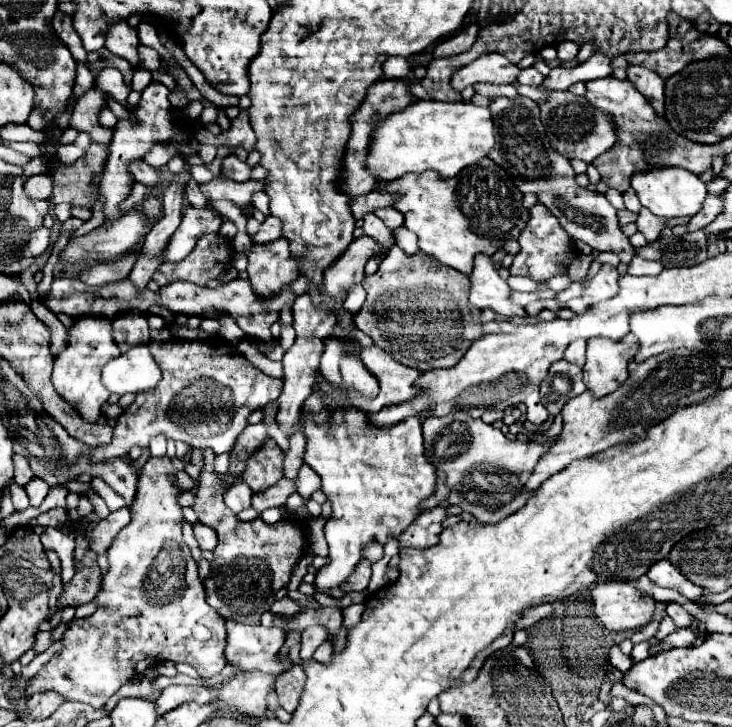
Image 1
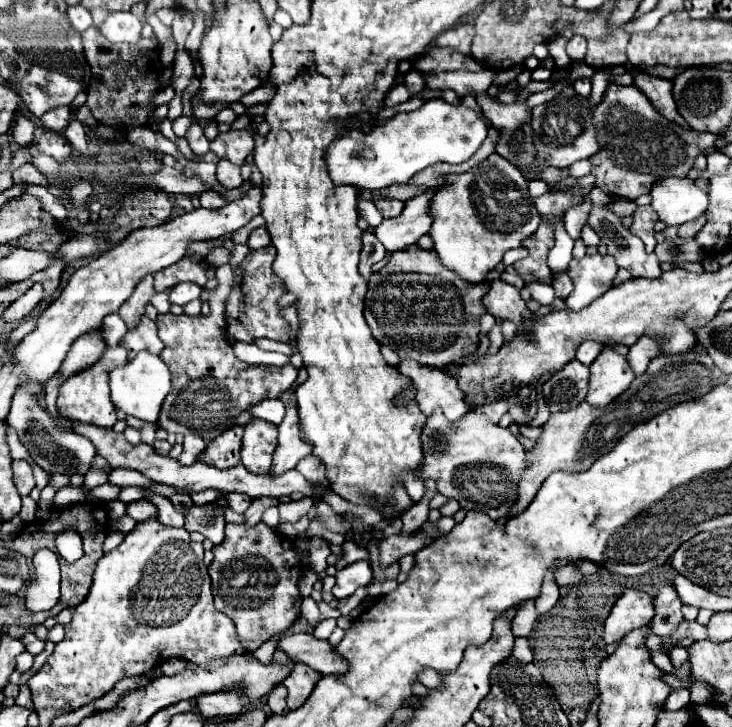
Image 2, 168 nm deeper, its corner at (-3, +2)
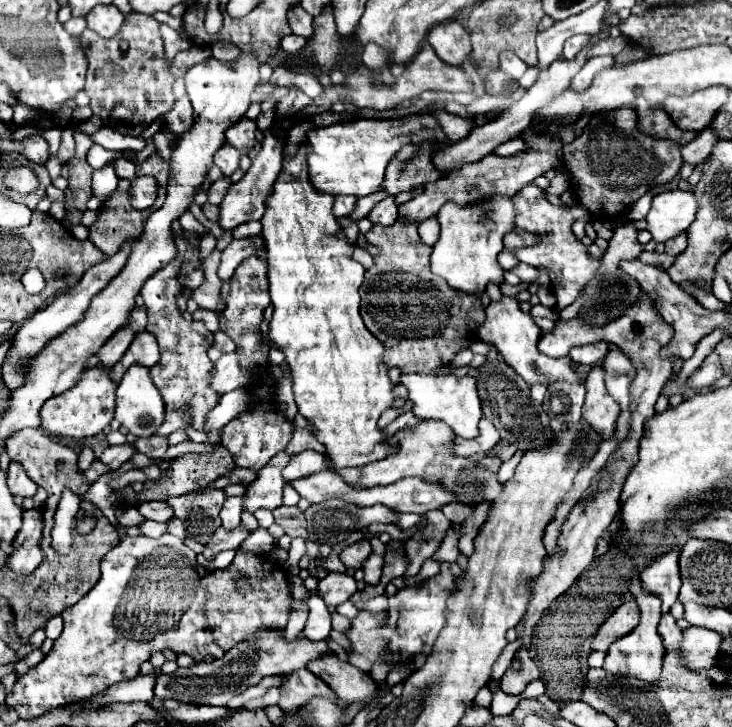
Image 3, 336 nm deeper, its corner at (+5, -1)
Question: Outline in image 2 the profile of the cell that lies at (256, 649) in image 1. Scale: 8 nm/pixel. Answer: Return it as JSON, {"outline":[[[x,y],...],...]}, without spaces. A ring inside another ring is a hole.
{"outline":[[[310,633],[288,635],[278,641],[278,649],[284,649],[290,659],[306,663],[322,675],[344,675],[348,663],[336,655],[336,649],[328,641],[320,641]]]}

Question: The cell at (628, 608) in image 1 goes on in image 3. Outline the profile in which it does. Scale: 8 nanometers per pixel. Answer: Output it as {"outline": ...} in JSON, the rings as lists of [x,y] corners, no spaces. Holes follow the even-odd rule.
{"outline":[[[634,600],[624,602],[620,608],[614,610],[614,614],[600,626],[600,630],[596,632],[594,640],[592,640],[592,650],[602,650],[606,652],[610,642],[614,642],[616,638],[630,634],[636,624],[640,622],[640,608]]]}

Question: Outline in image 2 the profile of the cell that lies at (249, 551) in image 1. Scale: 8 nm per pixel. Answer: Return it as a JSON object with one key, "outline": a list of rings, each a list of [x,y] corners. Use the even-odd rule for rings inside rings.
{"outline":[[[226,523],[226,539],[212,551],[214,561],[210,565],[212,571],[208,567],[208,573],[212,573],[216,609],[236,623],[236,633],[246,651],[258,649],[272,635],[284,633],[300,617],[302,595],[298,591],[298,581],[302,567],[298,551],[284,535],[264,523],[250,529]]]}

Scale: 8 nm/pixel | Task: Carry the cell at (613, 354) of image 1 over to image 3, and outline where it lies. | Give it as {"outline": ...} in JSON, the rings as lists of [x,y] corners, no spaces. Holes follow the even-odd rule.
{"outline":[[[594,366],[588,372],[588,378],[584,382],[586,386],[586,400],[582,406],[582,418],[594,428],[600,430],[600,434],[604,434],[604,438],[612,436],[616,418],[618,418],[618,402],[606,392],[606,384],[604,384],[604,368],[602,366]]]}

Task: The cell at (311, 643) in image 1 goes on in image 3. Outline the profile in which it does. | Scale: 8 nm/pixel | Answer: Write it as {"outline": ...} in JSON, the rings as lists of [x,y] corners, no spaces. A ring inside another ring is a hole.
{"outline":[[[314,594],[308,600],[308,608],[310,608],[310,616],[308,616],[308,622],[306,622],[306,628],[304,628],[304,636],[308,640],[328,638],[332,626],[330,626],[330,612],[326,610],[324,600],[318,594]]]}

